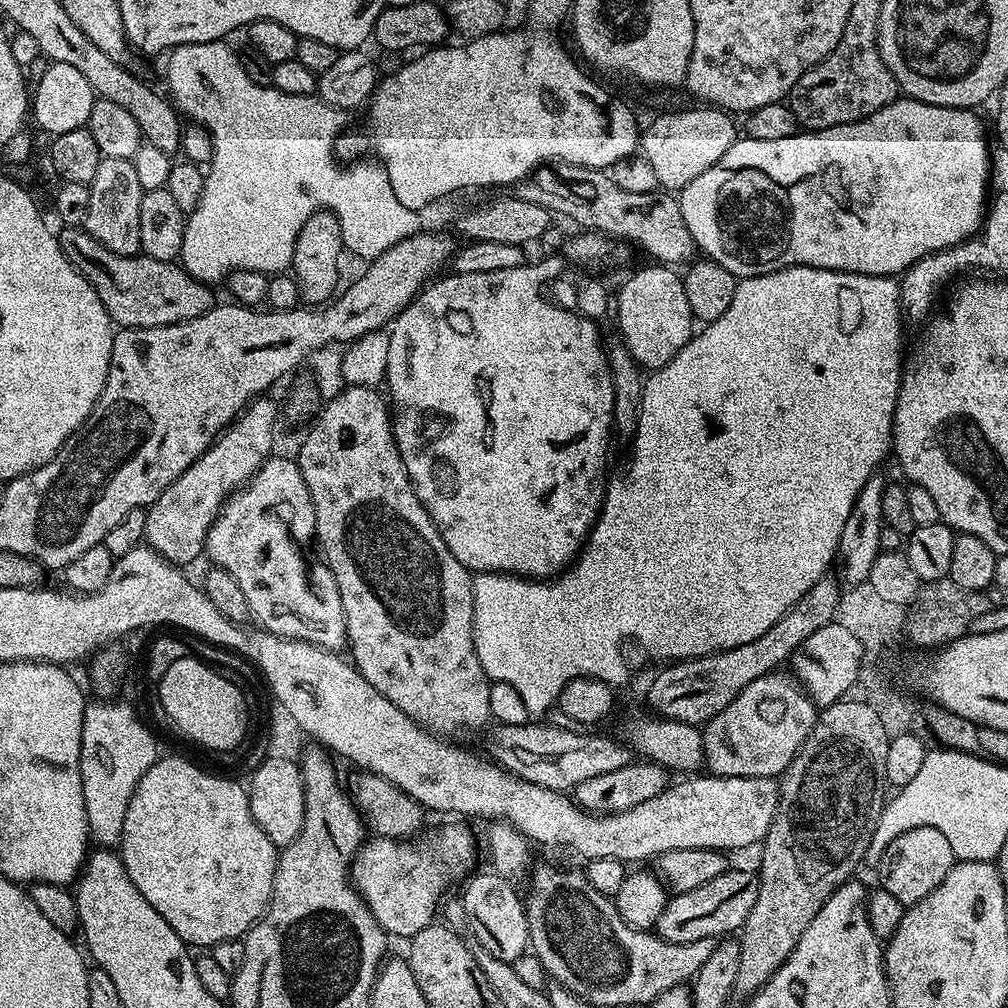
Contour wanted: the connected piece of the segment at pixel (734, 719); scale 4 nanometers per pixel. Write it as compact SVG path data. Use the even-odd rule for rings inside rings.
M777 670L759 676L734 702L703 725L704 762L714 776L779 777L814 730L818 709L791 675Z

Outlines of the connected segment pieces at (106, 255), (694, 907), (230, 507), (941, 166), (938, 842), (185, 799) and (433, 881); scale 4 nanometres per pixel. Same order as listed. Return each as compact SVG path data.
M61 227L58 232L60 249L79 270L82 278L94 286L94 294L102 298L102 306L113 325L120 328L157 328L186 322L206 314L214 306L213 289L195 280L179 263L159 260L143 254L119 256L106 250L83 227Z
M755 871L723 872L718 878L706 882L706 886L698 886L698 890L675 893L662 910L654 931L666 942L675 944L698 942L698 938L727 937L743 928L750 910L754 910L759 889L760 878Z
M273 454L244 487L236 489L225 500L220 515L208 531L206 556L212 559L215 567L226 569L234 582L242 586L242 594L246 594L246 602L250 602L252 616L260 619L259 627L263 631L285 636L288 640L310 642L320 648L340 650L348 643L342 598L338 594L334 574L314 547L315 538L314 506L299 463L295 459L287 460L284 456Z
M897 98L882 110L870 114L865 120L853 124L839 124L819 130L797 132L790 138L778 138L775 142L758 142L737 138L694 182L679 189L678 199L682 218L690 229L692 241L707 259L718 262L737 278L765 276L768 272L781 272L783 268L825 268L835 272L853 272L867 276L891 276L903 274L914 262L944 248L952 248L981 231L986 215L986 201L990 193L990 143L984 137L984 128L975 111L967 108L943 108L937 104L924 104L911 98Z
M918 826L914 830L906 830L906 834L898 834L890 846L886 846L886 854L882 854L878 871L880 871L879 887L886 889L898 902L906 906L916 904L930 890L934 890L950 874L953 864L957 863L954 850L950 850L950 842L942 830L934 830L934 826Z
M161 755L142 774L126 810L126 826L122 826L118 851L130 880L138 886L138 894L193 949L208 950L218 942L247 936L268 909L278 849L266 838L258 822L254 822L245 785L235 784L224 776L211 776L206 769L180 756Z
M456 823L460 824L425 831L415 839L373 835L357 850L350 869L350 883L389 937L411 938L433 923L438 916L440 895L447 890L448 883L463 881L477 867L477 837L476 840L472 837L471 830L464 825L467 823Z

